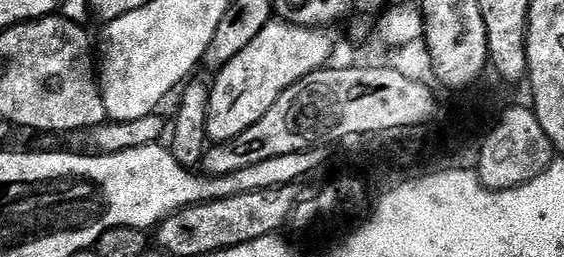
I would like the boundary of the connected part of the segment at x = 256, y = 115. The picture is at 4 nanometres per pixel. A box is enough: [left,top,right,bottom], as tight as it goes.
[206,21,336,144]

